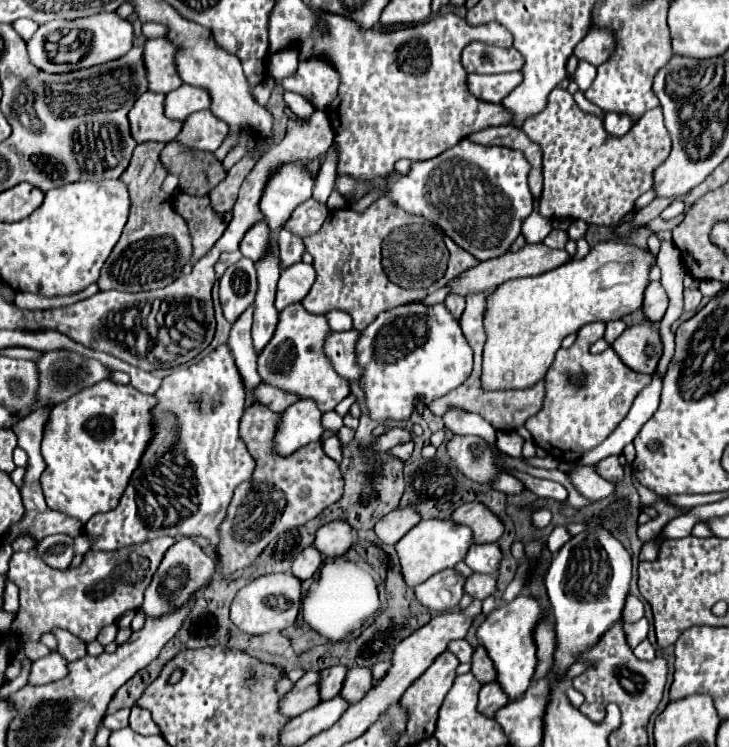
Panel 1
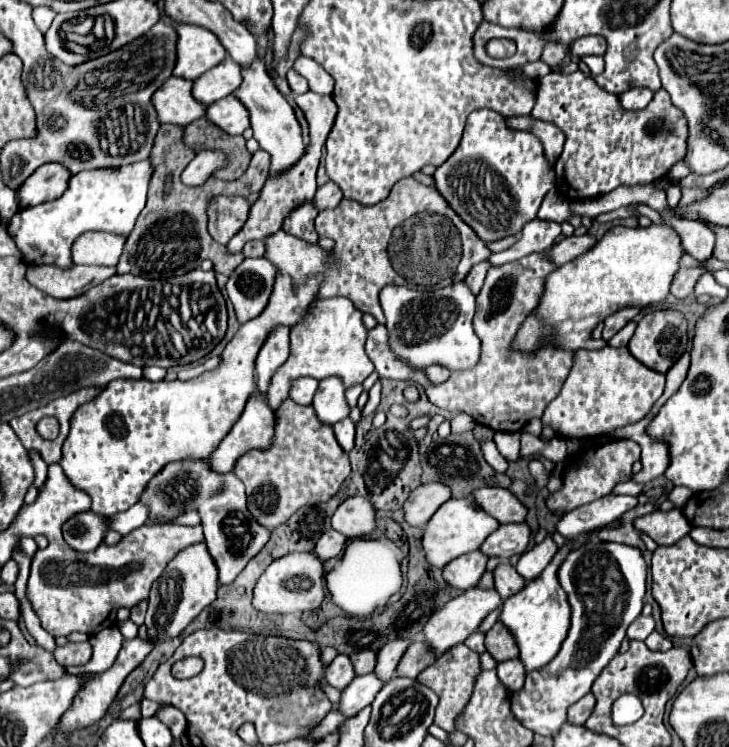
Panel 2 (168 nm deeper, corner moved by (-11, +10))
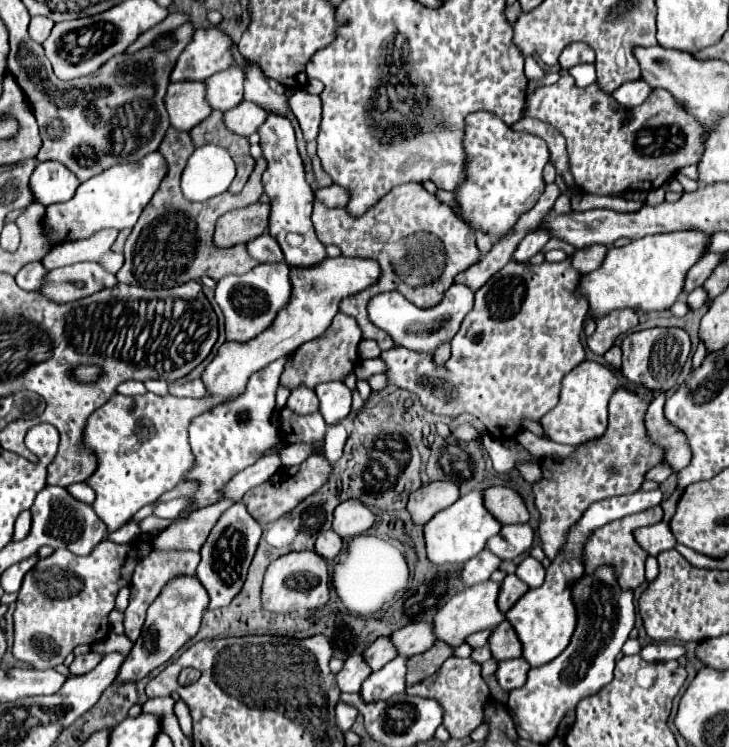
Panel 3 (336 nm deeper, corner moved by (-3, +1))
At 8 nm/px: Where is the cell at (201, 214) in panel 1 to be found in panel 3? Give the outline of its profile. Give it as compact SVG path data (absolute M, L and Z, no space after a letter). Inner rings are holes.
M253 203L243 209L233 209L217 219L213 243L215 247L233 247L249 243L267 229L267 205Z

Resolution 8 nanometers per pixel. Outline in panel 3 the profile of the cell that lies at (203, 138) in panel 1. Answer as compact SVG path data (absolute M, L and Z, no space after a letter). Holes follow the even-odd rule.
M241 101L237 107L223 113L223 123L231 133L249 137L251 133L255 133L259 129L259 125L263 123L265 117L267 117L267 111L263 107L259 107L251 101Z

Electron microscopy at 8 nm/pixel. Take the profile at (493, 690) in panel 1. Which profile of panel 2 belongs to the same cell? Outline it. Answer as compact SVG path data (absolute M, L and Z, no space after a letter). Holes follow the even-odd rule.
M519 658L501 662L497 666L497 674L499 674L499 680L505 684L505 688L511 692L519 690L525 682L525 666L523 662L519 662Z

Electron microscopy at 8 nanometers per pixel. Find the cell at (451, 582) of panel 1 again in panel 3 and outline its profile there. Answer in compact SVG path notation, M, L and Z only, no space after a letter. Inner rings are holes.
M481 551L477 557L469 559L461 571L461 581L471 587L471 585L477 585L477 583L483 583L491 577L491 573L499 567L499 559L489 551Z

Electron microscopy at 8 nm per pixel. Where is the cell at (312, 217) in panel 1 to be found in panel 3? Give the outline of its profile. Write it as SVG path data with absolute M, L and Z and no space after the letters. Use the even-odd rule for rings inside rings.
M325 187L325 189L317 189L315 197L325 205L325 207L345 207L347 203L347 193L343 191L343 187Z

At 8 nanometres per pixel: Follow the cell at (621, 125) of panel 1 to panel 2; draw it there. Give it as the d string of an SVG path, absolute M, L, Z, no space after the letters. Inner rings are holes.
M631 88L631 90L625 90L625 94L621 94L619 98L621 98L621 104L625 110L641 110L643 106L647 106L651 102L653 92L643 90L643 88Z

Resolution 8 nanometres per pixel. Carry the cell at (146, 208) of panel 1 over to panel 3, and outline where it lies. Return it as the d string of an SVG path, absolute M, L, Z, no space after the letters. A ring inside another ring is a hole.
M169 127L157 151L169 163L169 173L161 181L157 193L153 195L149 205L143 209L139 221L135 223L131 235L125 241L125 263L119 269L117 279L127 285L137 285L137 287L145 287L145 289L171 289L171 287L183 285L187 281L197 281L205 275L215 281L219 281L227 275L241 275L241 273L247 273L253 265L257 265L247 255L245 245L219 249L213 245L211 235L215 229L215 221L221 213L251 205L261 197L261 193L263 193L261 175L265 171L265 159L257 161L257 165L241 193L233 195L233 193L225 191L217 197L211 197L209 201L191 203L181 195L181 189L179 189L179 177L185 169L189 155L195 151L189 133L175 131L173 127Z

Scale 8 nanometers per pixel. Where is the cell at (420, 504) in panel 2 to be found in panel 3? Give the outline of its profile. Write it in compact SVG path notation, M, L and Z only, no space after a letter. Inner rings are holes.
M433 481L411 493L407 511L415 525L425 525L435 513L453 505L459 499L459 489L451 481Z

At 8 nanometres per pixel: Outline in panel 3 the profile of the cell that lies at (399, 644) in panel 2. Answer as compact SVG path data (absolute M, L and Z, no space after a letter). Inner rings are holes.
M409 623L391 635L391 641L399 655L411 657L427 651L435 643L431 623Z

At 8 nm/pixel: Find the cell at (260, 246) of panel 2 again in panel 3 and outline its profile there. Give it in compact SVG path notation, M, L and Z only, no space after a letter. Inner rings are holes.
M263 233L257 239L253 239L251 243L247 243L247 253L259 263L279 263L279 261L283 261L281 247L269 233Z

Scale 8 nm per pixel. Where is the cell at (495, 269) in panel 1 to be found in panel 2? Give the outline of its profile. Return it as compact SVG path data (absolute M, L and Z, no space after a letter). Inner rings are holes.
M585 234L585 236L571 236L571 238L565 238L563 242L555 244L549 248L547 256L557 264L557 266L563 266L571 260L575 260L577 256L585 254L587 250L591 250L591 246L595 246L595 236L591 234Z

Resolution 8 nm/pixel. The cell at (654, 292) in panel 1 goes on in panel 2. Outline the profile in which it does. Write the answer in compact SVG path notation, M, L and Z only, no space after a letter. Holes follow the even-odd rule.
M693 266L693 268L681 268L673 280L673 286L671 286L671 294L675 298L687 298L693 294L693 288L697 284L697 280L709 272L705 266Z

